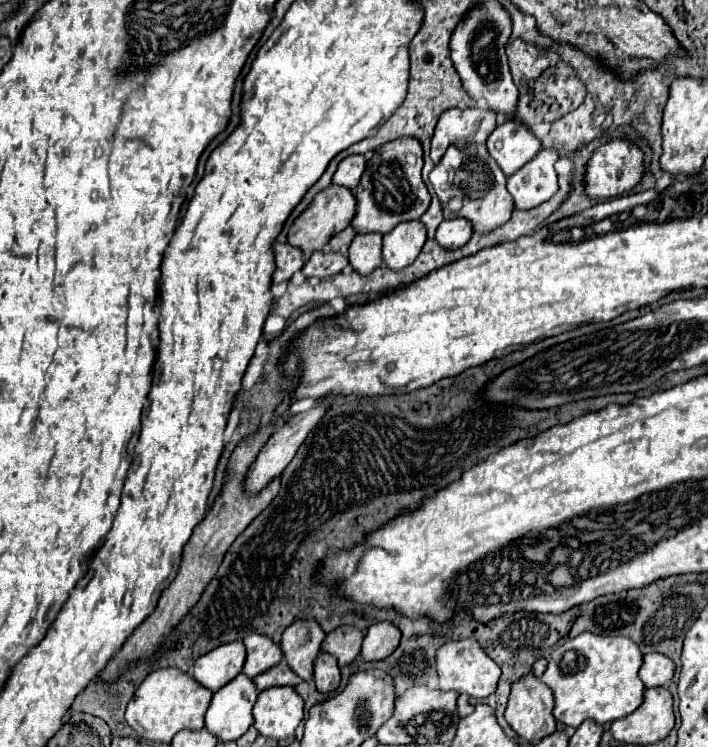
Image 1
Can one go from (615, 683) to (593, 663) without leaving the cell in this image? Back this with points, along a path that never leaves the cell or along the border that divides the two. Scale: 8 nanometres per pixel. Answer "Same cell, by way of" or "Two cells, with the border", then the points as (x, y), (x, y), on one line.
Same cell, by way of (605, 670)

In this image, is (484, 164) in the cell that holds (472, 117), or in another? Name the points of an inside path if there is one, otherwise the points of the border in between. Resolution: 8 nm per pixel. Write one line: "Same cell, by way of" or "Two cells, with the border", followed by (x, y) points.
Two cells, with the border (434, 165), (437, 165), (441, 161), (441, 158), (446, 154), (446, 151), (450, 149), (452, 145), (486, 145)

